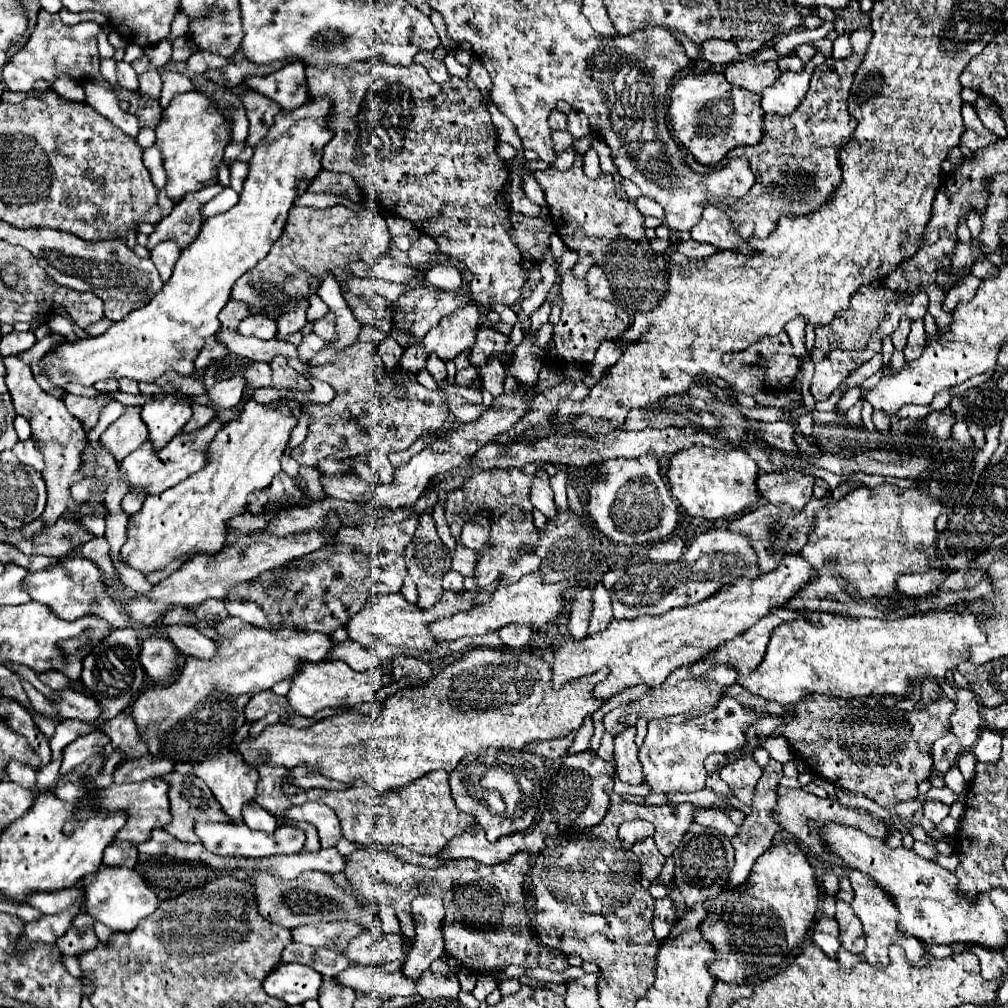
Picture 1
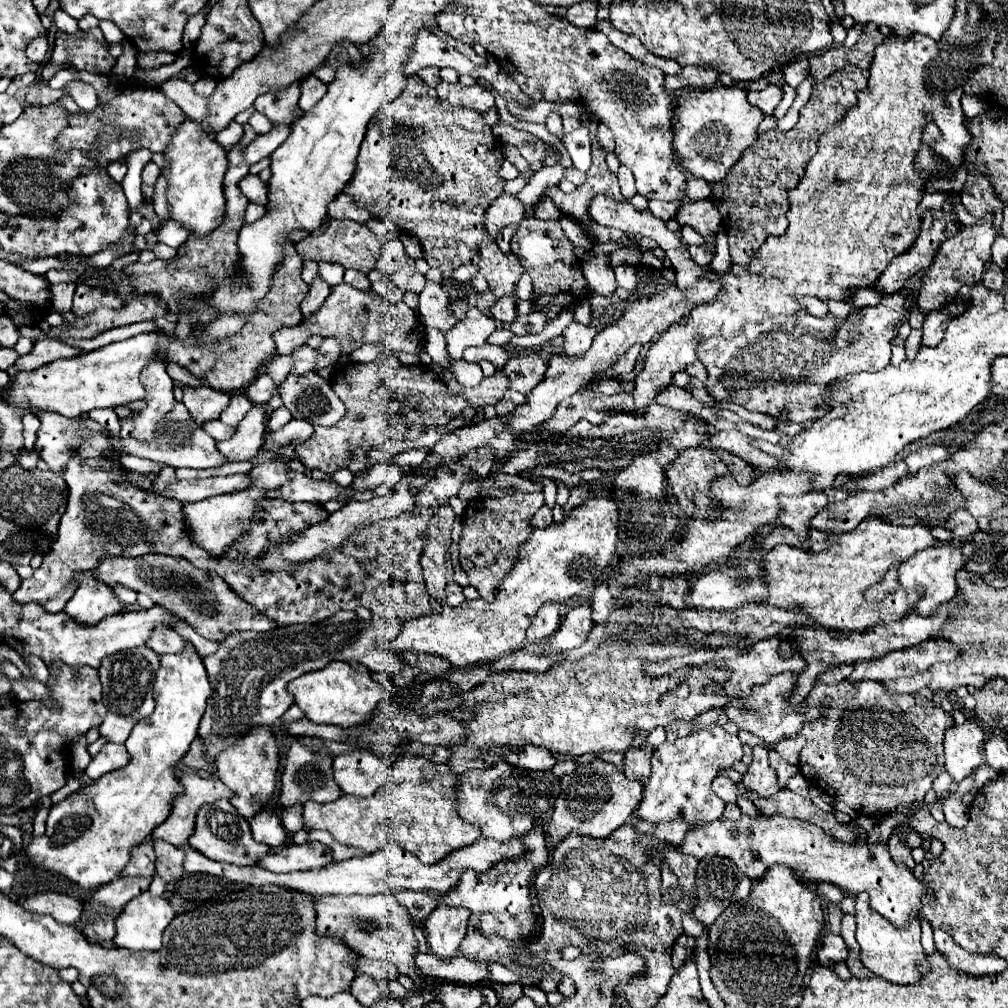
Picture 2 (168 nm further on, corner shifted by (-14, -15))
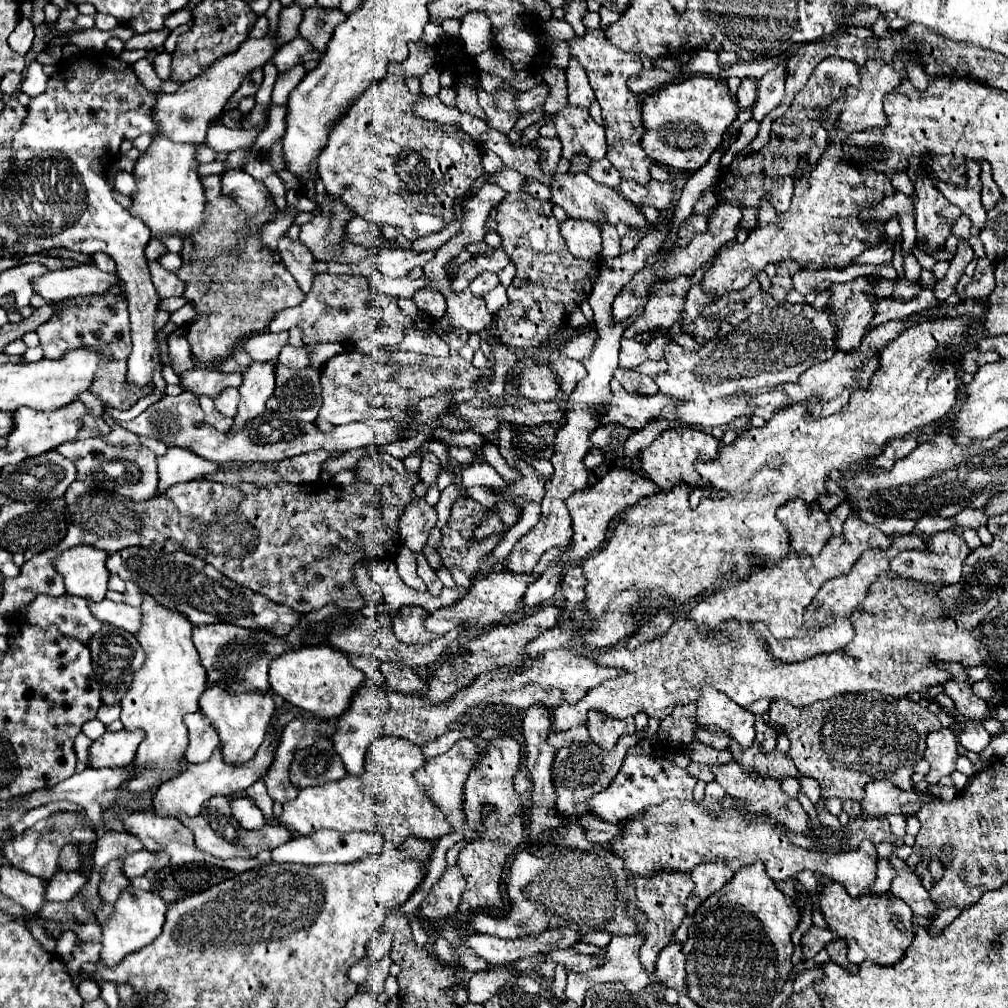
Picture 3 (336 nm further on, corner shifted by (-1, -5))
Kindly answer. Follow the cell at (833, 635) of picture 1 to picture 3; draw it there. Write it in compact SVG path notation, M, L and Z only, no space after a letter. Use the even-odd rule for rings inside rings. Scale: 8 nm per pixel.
M703 688L703 694L697 700L697 722L701 726L719 726L729 732L729 736L735 738L743 748L751 746L755 740L755 714L731 700L729 704L723 704L721 698L729 700L725 694L713 688Z

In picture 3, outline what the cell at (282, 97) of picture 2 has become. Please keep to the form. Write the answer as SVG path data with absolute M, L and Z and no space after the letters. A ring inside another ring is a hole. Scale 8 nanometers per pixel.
M297 36L297 38L293 38L291 42L287 42L279 48L271 62L277 66L279 74L283 74L283 72L291 70L295 64L301 64L301 62L307 62L307 60L319 60L321 56L323 54L315 52L311 48L311 44L307 44L303 38Z

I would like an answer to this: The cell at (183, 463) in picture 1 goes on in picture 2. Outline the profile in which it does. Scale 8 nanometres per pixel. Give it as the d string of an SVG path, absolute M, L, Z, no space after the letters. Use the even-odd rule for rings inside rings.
M254 406L240 422L236 434L226 442L218 442L218 448L228 458L228 462L250 460L258 454L266 432L266 420L268 420L266 408Z

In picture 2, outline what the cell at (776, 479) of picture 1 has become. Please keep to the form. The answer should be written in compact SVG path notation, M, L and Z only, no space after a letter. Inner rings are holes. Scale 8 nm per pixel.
M810 492L808 496L796 496L788 498L784 504L784 512L780 514L780 524L790 528L802 546L810 550L808 542L808 530L810 530L810 520L828 506L828 500L824 492Z

